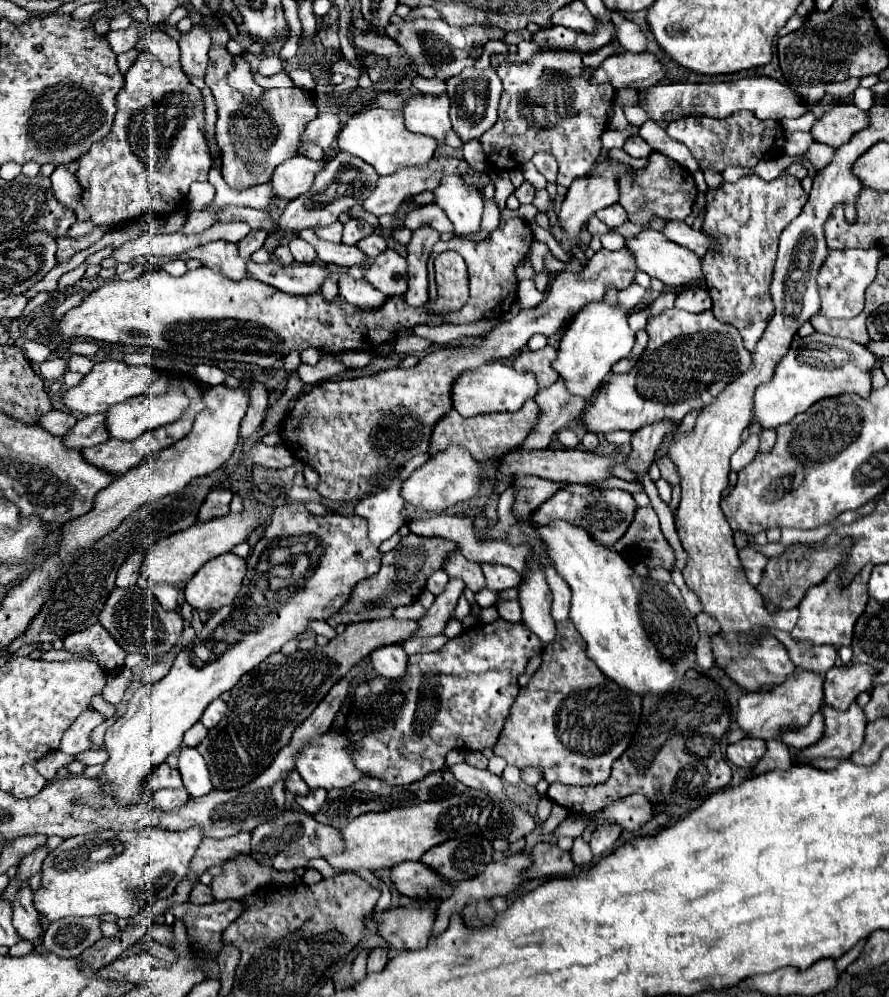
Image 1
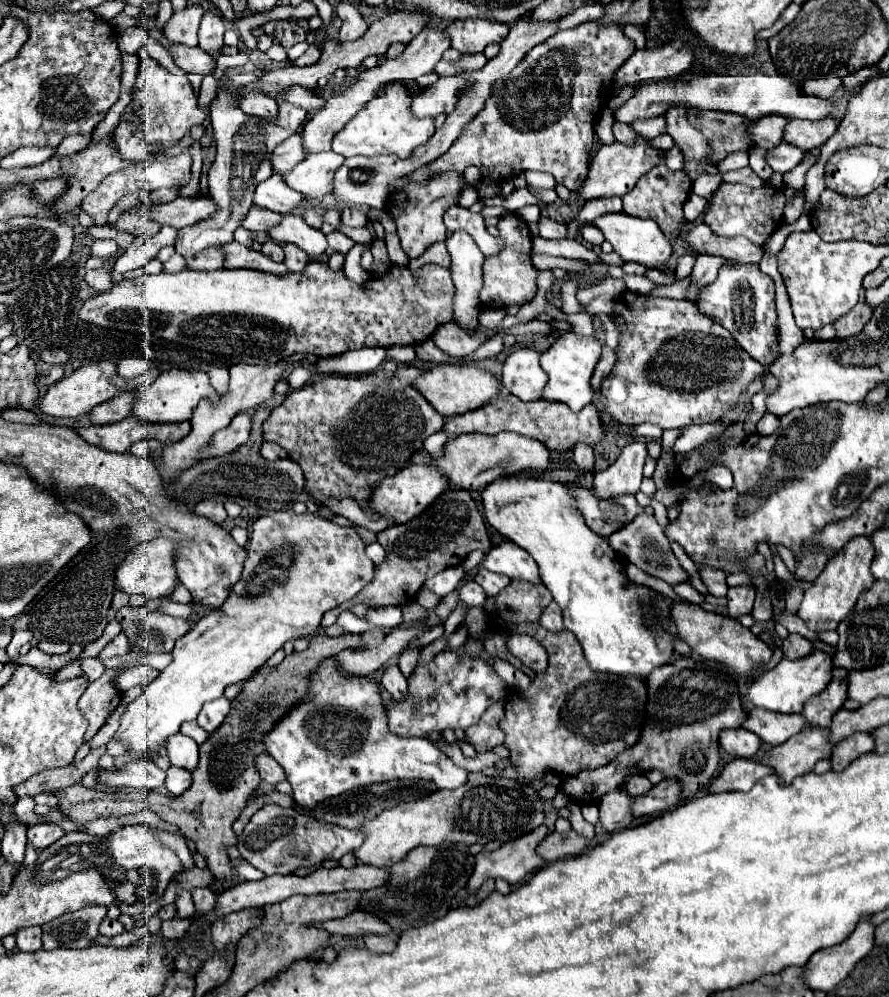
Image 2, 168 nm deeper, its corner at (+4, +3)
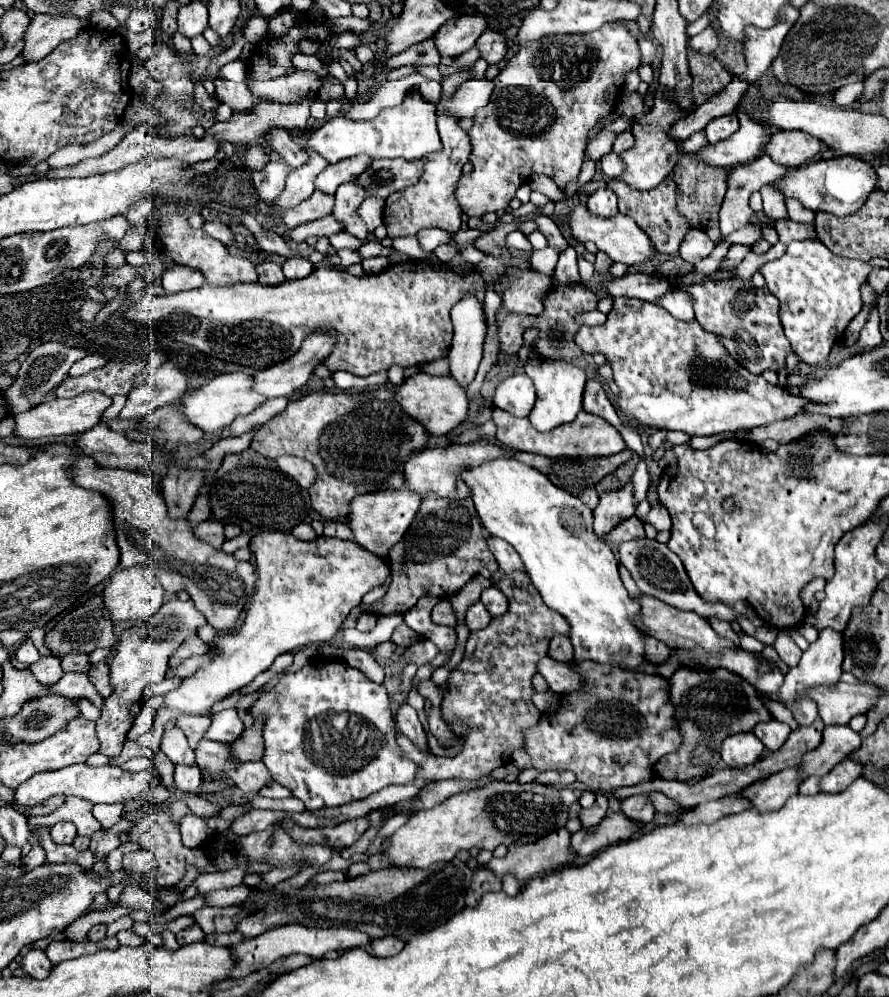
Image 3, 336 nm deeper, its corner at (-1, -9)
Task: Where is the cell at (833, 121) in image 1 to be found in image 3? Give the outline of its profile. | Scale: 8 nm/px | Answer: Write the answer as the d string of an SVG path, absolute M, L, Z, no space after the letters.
M775 130L769 144L765 146L765 154L769 154L777 164L787 168L797 168L819 154L823 142L815 136L809 136L801 130L779 132Z

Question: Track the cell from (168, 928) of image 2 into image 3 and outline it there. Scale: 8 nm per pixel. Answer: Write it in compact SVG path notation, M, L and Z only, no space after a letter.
M193 924L193 926L189 926L189 928L185 928L185 930L181 930L181 932L177 932L175 934L177 936L177 942L181 944L181 946L185 946L185 944L193 944L193 942L201 942L203 940L203 930L197 926L197 924Z

